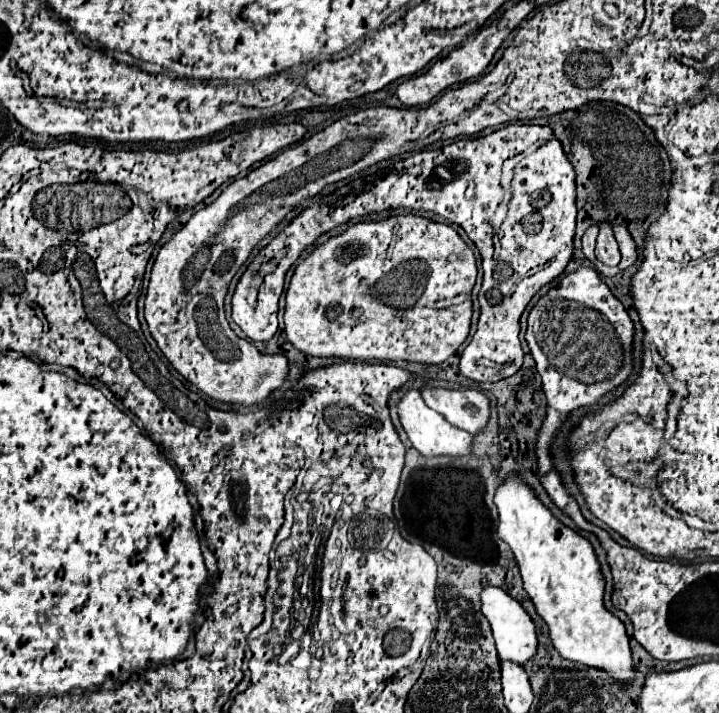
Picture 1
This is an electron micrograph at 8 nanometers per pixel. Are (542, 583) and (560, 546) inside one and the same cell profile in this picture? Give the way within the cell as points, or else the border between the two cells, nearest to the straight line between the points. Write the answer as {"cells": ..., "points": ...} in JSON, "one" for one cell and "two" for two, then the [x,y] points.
{"cells":"one","points":[[540,584],[537,580]]}

